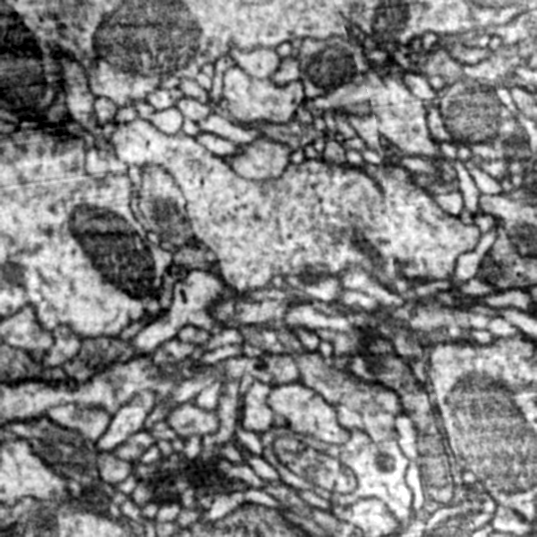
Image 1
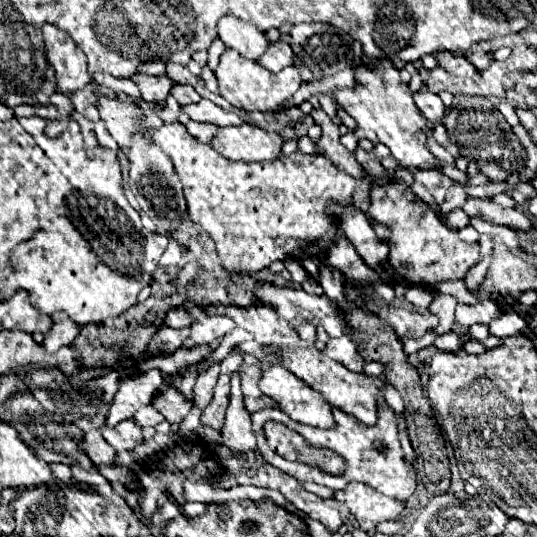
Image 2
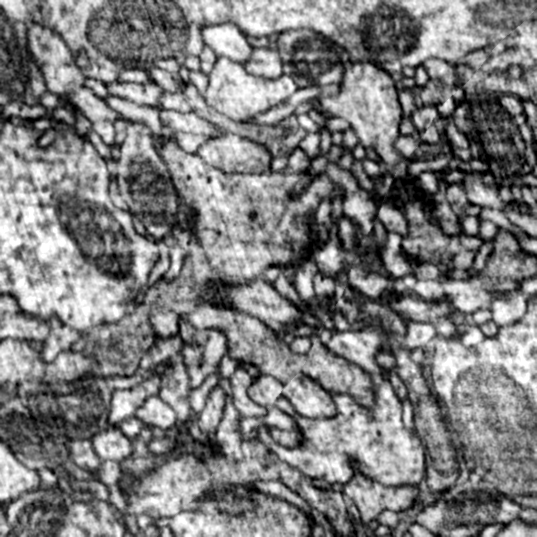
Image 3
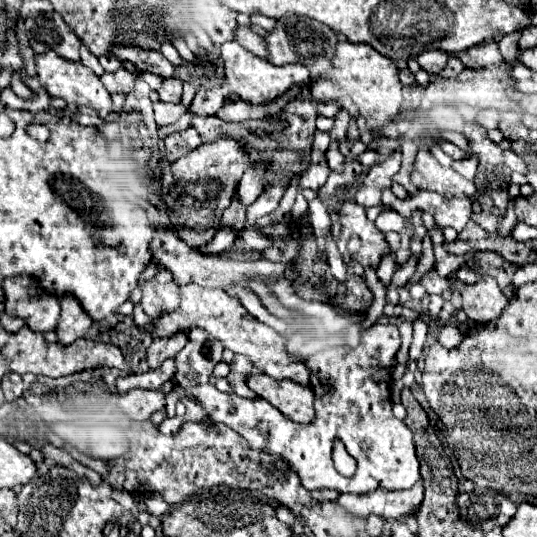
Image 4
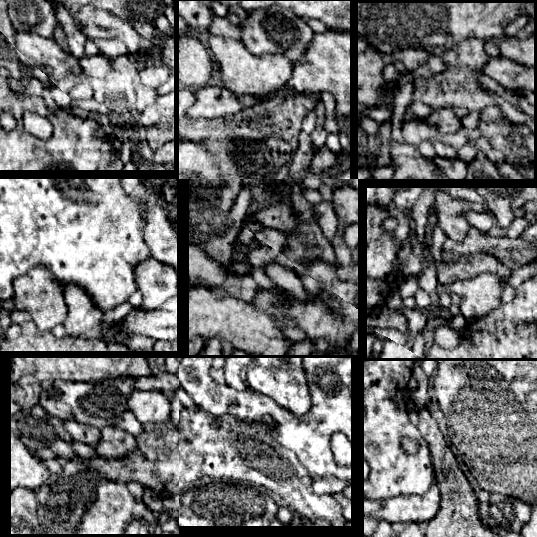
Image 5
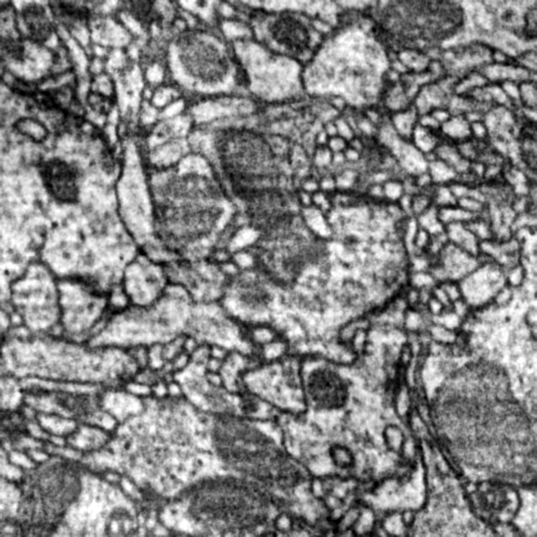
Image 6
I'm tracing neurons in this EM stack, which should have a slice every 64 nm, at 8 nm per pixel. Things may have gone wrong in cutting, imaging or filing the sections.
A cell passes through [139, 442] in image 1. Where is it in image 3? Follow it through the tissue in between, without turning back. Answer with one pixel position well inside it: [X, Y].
[110, 445]

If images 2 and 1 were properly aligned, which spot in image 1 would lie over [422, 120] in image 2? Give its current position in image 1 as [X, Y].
[418, 106]

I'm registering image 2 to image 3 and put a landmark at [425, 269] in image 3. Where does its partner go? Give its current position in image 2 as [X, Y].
[419, 278]

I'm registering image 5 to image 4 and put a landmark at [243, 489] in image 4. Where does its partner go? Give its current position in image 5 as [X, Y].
[243, 483]

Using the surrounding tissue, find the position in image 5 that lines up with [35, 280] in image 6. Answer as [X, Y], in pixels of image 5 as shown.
[41, 278]

